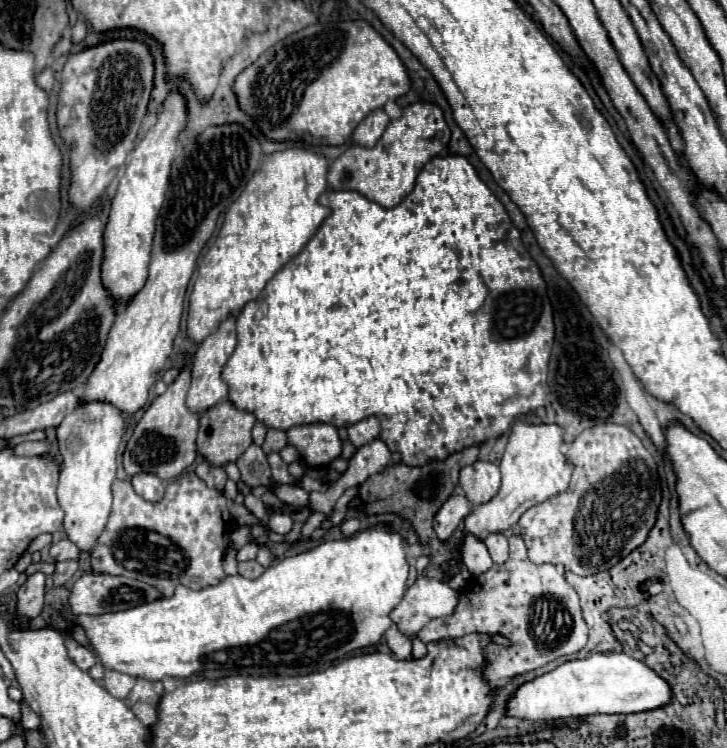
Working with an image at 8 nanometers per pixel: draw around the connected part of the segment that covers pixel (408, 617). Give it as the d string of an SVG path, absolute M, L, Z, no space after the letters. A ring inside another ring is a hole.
M419 576L413 586L407 588L405 598L391 610L391 620L405 636L417 634L425 622L441 616L449 616L457 606L457 590L451 590L445 582Z

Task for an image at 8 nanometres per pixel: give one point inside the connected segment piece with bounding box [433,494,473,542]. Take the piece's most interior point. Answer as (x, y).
(452, 513)

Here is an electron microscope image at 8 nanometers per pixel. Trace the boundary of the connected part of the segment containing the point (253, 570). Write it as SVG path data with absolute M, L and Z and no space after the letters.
M245 560L245 562L239 562L239 574L245 576L245 578L257 578L261 576L265 568L257 562L257 560Z

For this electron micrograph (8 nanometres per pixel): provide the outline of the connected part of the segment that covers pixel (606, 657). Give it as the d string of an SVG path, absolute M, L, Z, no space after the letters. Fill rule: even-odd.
M603 652L591 654L583 660L569 660L553 672L525 682L509 700L507 716L527 720L559 720L593 714L635 714L661 708L673 698L673 684L645 662L623 652Z

